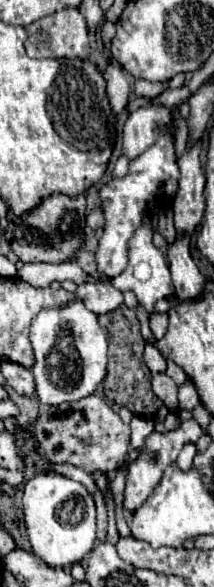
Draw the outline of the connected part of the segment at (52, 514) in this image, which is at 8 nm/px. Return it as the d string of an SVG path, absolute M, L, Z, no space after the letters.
M36 474L24 484L22 512L32 550L52 568L82 562L96 542L96 508L86 488L66 476Z

